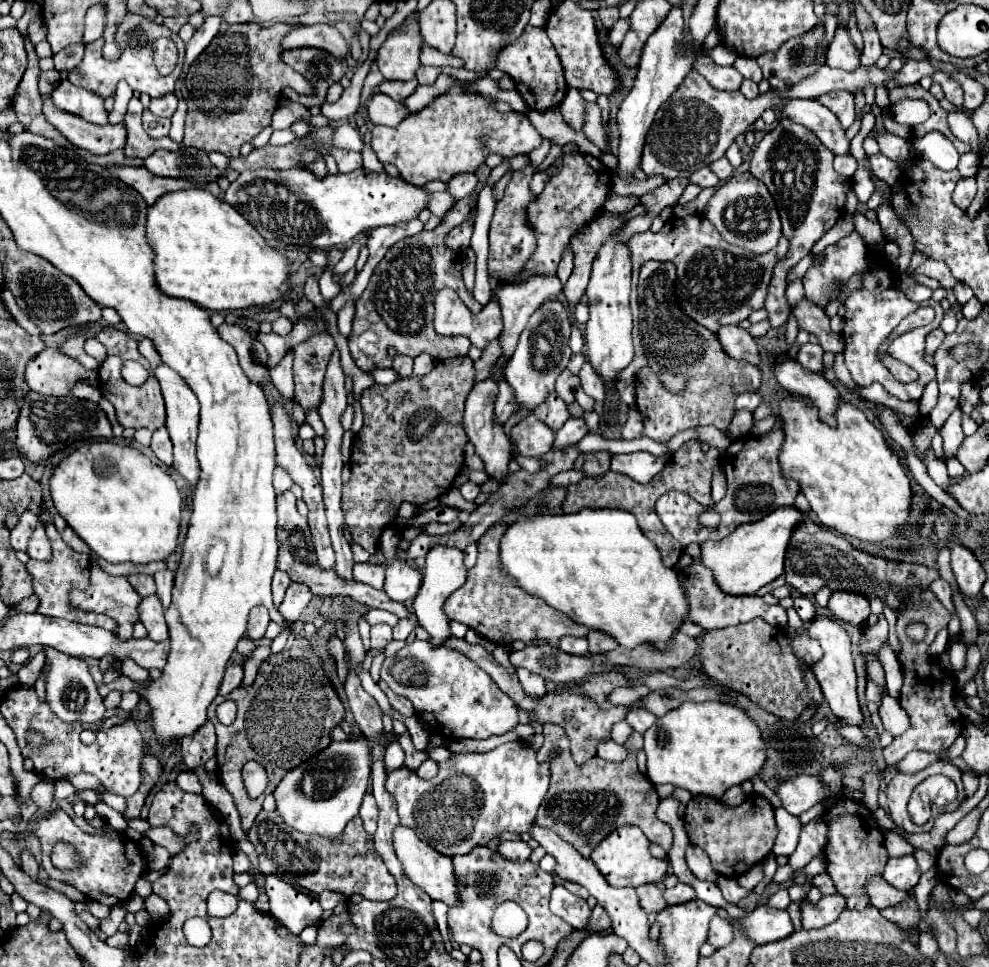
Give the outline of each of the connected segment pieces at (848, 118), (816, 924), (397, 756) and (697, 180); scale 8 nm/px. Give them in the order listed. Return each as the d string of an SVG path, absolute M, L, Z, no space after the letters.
M840 90L840 92L828 92L816 98L822 106L826 106L832 114L836 114L836 118L840 120L842 128L850 128L850 124L856 120L854 114L854 94Z
M826 894L816 904L810 904L808 898L802 898L800 900L802 928L812 930L812 928L824 928L832 924L844 910L844 904L846 900L842 894Z
M397 741L387 747L384 762L389 772L402 767L404 760L404 751Z
M704 168L700 172L694 172L690 178L688 178L690 184L698 184L700 188L706 188L706 186L718 186L718 176L710 170L710 168Z

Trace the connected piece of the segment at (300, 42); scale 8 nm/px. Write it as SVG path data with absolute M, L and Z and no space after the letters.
M314 24L314 26L302 26L298 30L292 30L284 40L282 48L302 48L302 46L314 46L330 52L336 58L348 58L348 44L336 28L328 24Z

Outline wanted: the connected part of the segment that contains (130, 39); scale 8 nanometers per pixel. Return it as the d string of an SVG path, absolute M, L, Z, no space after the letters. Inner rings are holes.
M126 12L122 22L118 24L118 30L114 34L118 46L122 46L122 54L118 60L106 60L102 56L102 46L104 46L104 38L100 40L94 40L90 44L86 44L86 54L84 54L84 60L68 74L68 80L76 86L82 86L82 88L88 88L88 90L94 90L96 94L100 96L110 96L114 90L116 90L116 84L120 80L126 80L130 84L132 90L136 92L146 92L148 96L162 96L166 92L172 92L174 86L176 86L176 80L184 68L184 42L180 40L180 36L172 30L168 30L164 24L156 24L154 20L148 20L146 16L140 16L140 14L132 14L132 12ZM156 38L170 38L172 42L176 42L178 46L178 52L180 52L180 58L178 58L178 64L174 68L172 74L168 76L162 76L154 64L154 48L152 48L152 42Z

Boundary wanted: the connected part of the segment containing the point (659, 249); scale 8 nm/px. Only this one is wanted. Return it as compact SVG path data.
M694 214L694 216L684 216L684 218L670 218L664 222L660 232L642 232L642 234L634 234L628 242L630 250L632 250L632 285L630 296L630 307L634 321L634 329L632 330L632 339L636 346L636 356L634 356L630 366L620 372L620 382L630 382L630 374L636 374L642 366L646 366L646 358L642 352L642 344L639 330L639 307L638 307L638 276L640 266L646 260L672 260L676 262L676 272L678 272L678 282L676 282L676 296L680 306L684 308L684 312L694 318L698 324L710 328L712 332L716 332L720 326L724 324L740 324L742 320L746 320L750 316L750 312L758 310L764 306L766 300L766 292L768 292L768 284L774 272L776 262L788 252L788 240L780 238L776 248L770 250L768 254L752 254L748 250L742 250L738 246L728 244L726 240L722 240L722 236L716 232L716 228L708 222L706 216L702 214Z

